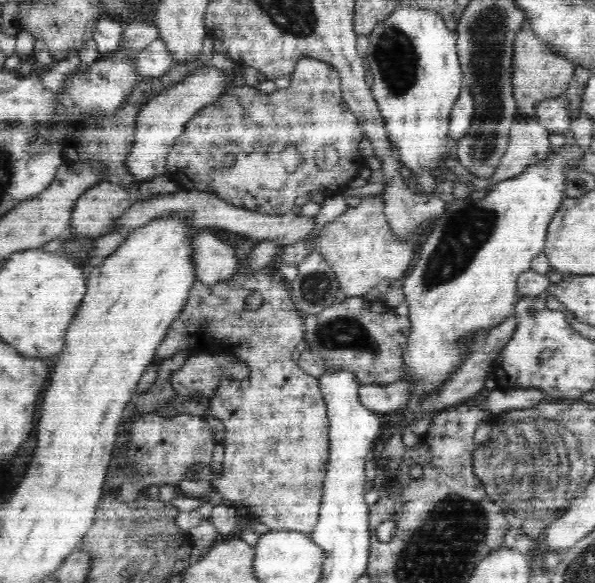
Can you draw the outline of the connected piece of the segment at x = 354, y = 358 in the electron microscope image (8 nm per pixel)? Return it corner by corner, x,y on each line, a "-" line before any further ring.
347,297
340,303
324,308
318,315
304,316
303,323
308,350
317,352
324,359
325,370
349,370
361,384
389,385
404,378
403,348
410,332
410,321
406,316
395,314
393,308
383,302

